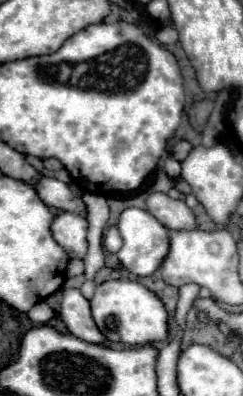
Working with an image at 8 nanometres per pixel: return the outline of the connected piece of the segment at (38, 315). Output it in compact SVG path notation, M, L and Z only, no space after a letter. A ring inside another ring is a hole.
M42 301L42 303L34 305L34 309L28 311L28 317L30 317L34 323L46 323L46 321L50 321L50 319L54 317L54 313L52 313L52 309Z

